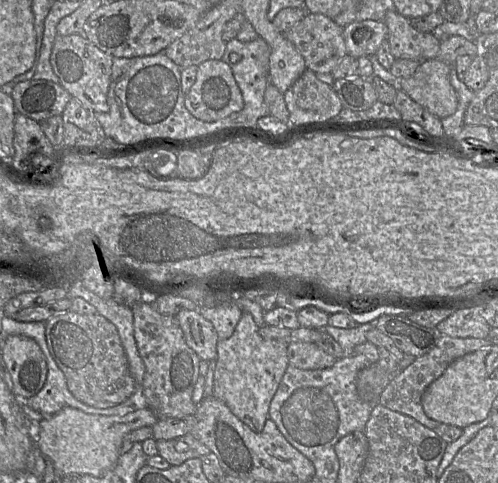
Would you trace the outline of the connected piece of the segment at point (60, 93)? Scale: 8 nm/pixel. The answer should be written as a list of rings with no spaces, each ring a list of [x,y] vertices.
[[[25,80],[11,90],[16,113],[21,113],[37,122],[61,115],[72,98],[60,84],[48,80]]]

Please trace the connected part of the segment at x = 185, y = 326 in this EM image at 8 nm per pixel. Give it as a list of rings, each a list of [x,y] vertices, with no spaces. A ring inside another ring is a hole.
[[[182,310],[175,318],[186,343],[198,357],[205,361],[216,360],[219,338],[213,324],[196,310]]]

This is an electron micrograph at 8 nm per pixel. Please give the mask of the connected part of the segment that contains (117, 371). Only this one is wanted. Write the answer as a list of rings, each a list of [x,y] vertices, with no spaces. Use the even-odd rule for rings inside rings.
[[[70,310],[57,313],[45,322],[45,339],[51,356],[65,376],[69,391],[77,400],[95,408],[110,408],[133,394],[135,381],[118,331],[103,316]]]

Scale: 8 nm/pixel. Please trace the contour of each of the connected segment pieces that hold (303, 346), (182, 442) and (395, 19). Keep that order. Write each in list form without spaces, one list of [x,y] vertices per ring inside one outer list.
[[[311,342],[288,343],[287,355],[289,364],[299,369],[331,367],[337,360]]]
[[[191,434],[171,440],[158,440],[156,446],[158,455],[171,466],[178,466],[189,459],[199,458],[211,452],[207,446]]]
[[[390,10],[383,22],[388,29],[387,40],[395,59],[425,61],[437,58],[441,41],[432,32],[420,32],[409,22],[409,18]]]

